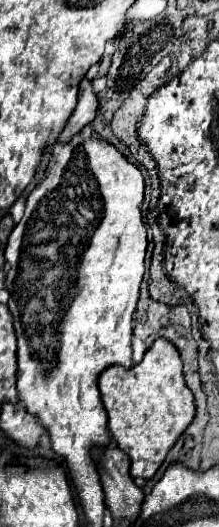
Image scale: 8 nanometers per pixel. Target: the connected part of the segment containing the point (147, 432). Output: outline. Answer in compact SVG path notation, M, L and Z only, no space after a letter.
M163 337L155 339L141 363L135 363L129 369L121 365L107 367L99 375L99 391L109 415L111 437L131 459L131 477L153 477L165 461L167 451L195 415L193 393L185 385L177 347Z

